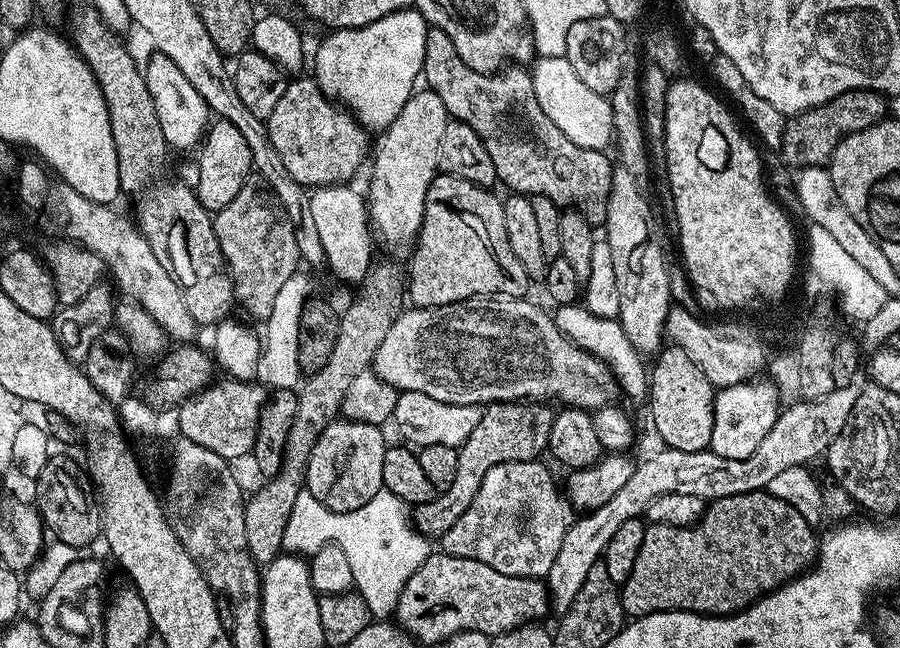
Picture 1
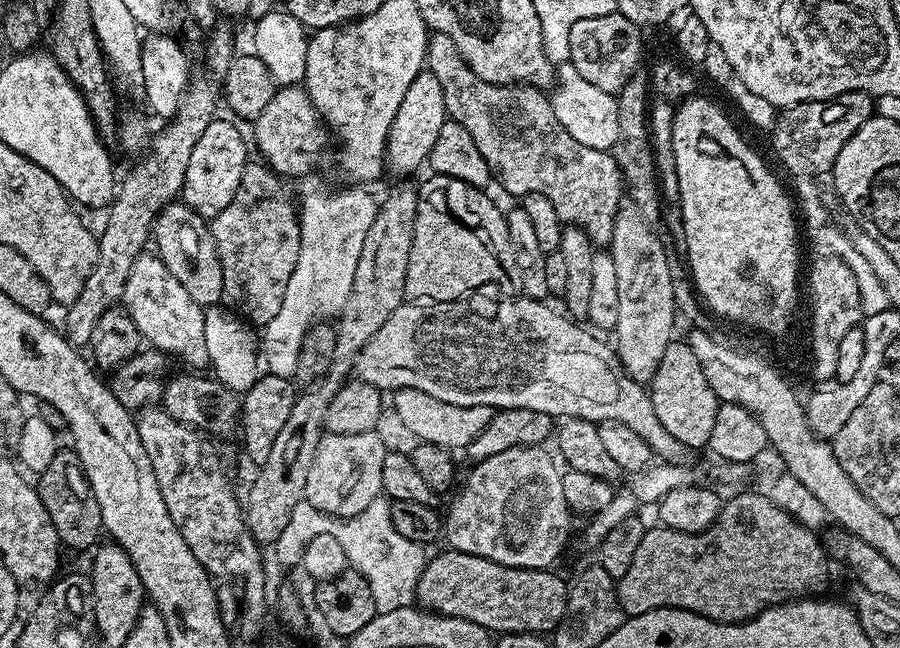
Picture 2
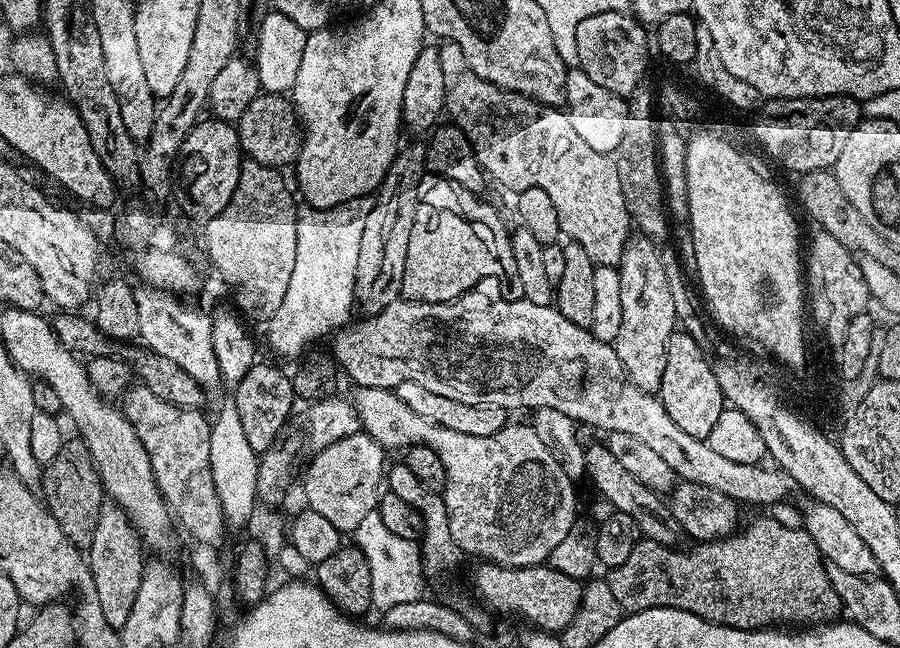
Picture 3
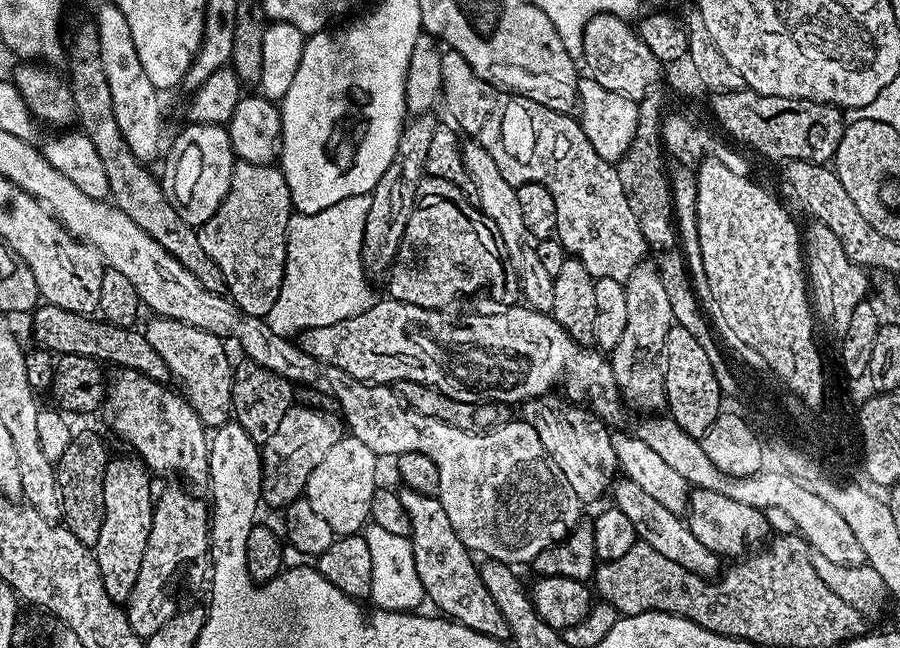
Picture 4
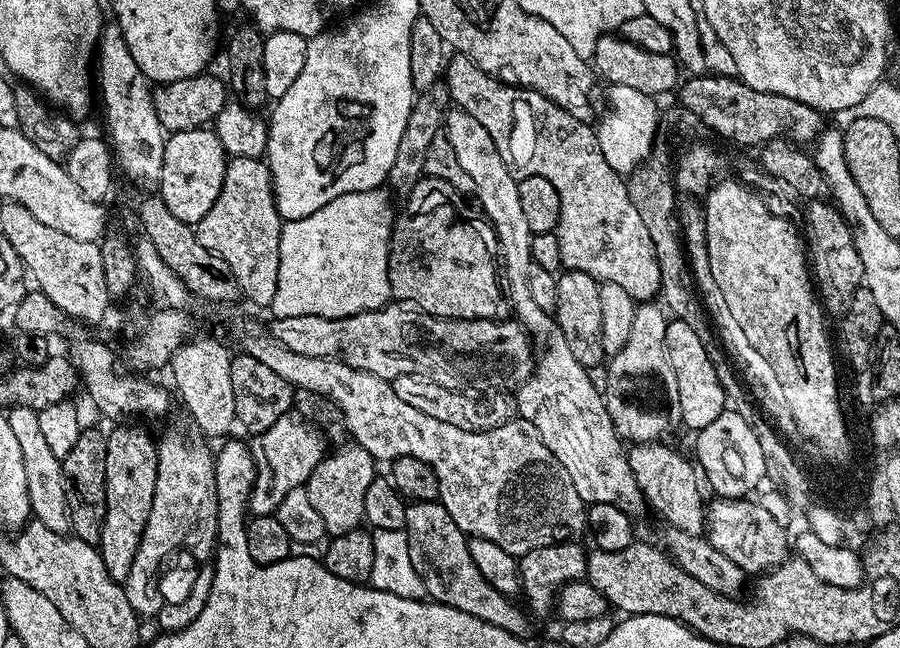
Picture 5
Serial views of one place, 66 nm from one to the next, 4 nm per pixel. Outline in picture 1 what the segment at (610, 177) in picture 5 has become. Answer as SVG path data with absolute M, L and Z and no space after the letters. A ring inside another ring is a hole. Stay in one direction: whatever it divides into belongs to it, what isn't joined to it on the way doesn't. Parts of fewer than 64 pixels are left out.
M429 27L422 76L427 87L434 94L438 94L438 98L442 98L442 106L446 106L449 117L466 122L466 126L470 126L483 138L502 186L508 186L508 190L513 193L548 197L561 208L582 213L593 226L603 225L607 221L610 186L613 185L613 161L610 162L605 151L582 148L576 142L570 141L543 113L542 106L535 97L531 73L525 67L512 64L496 73L470 70L470 66L466 66L466 62L458 58L454 42L450 42L450 38L446 38L442 30Z

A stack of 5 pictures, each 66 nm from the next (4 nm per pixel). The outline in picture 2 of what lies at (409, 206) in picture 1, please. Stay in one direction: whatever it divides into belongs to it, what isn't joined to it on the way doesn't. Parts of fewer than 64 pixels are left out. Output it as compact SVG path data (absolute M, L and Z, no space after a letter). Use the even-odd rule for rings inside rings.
M421 71L407 87L397 116L390 126L388 144L385 146L387 171L397 172L400 178L408 178L412 176L411 172L418 171L420 167L423 169L430 150L434 148L434 141L438 138L438 130L442 130L447 119L446 98L442 98L442 86L438 78L434 78L430 71Z

